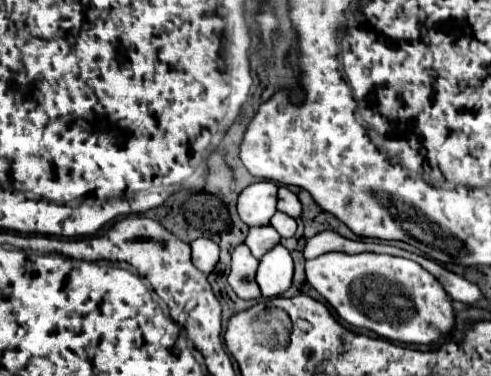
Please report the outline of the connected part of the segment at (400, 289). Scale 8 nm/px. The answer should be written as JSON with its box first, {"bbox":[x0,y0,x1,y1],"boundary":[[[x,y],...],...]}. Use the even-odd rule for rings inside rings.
{"bbox":[306,252,456,344],"boundary":[[[328,252],[306,262],[308,282],[324,296],[336,314],[350,326],[376,332],[380,338],[402,344],[434,344],[440,334],[456,326],[452,296],[418,262],[386,254]],[[370,296],[376,296],[368,302]]]}

